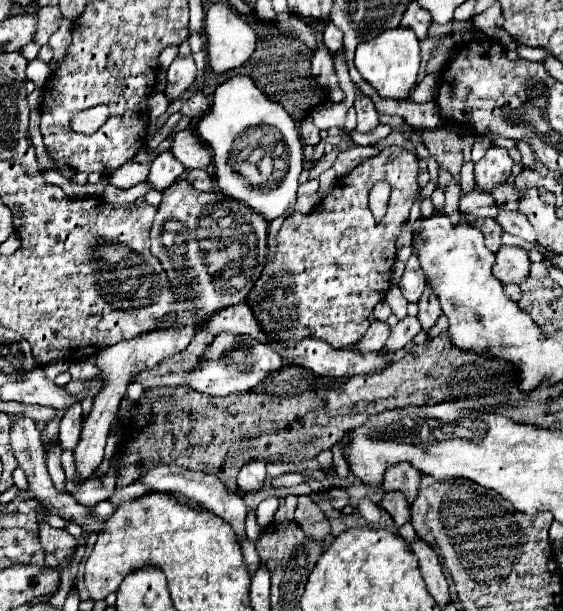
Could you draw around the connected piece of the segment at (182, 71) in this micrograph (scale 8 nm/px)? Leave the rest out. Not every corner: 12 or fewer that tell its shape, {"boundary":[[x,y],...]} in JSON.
{"boundary":[[177,56],[167,70],[167,98],[195,80],[193,56]]}

